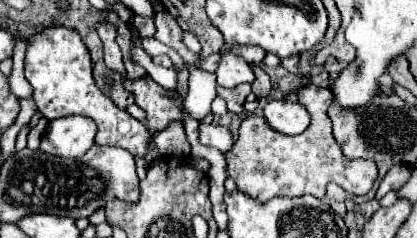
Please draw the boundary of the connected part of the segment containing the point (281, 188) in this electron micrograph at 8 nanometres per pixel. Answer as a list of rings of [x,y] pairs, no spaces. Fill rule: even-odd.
[[[307,85],[297,95],[299,103],[311,115],[311,125],[301,135],[281,135],[273,131],[259,115],[249,115],[243,119],[237,141],[233,143],[231,151],[225,153],[229,177],[237,183],[237,189],[257,201],[269,201],[273,197],[299,197],[305,193],[323,199],[327,183],[335,181],[353,195],[365,195],[377,179],[377,167],[373,161],[353,163],[351,159],[343,157],[341,147],[331,133],[331,121],[327,115],[333,93],[317,85]]]

